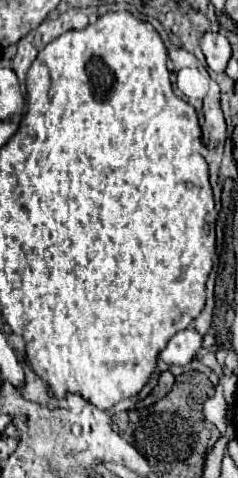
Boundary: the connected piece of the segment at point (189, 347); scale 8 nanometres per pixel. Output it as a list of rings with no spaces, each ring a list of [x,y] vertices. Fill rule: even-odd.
[[[186,328],[178,334],[174,334],[166,348],[158,354],[160,360],[164,360],[168,366],[186,366],[196,354],[202,350],[202,336],[194,328]]]

